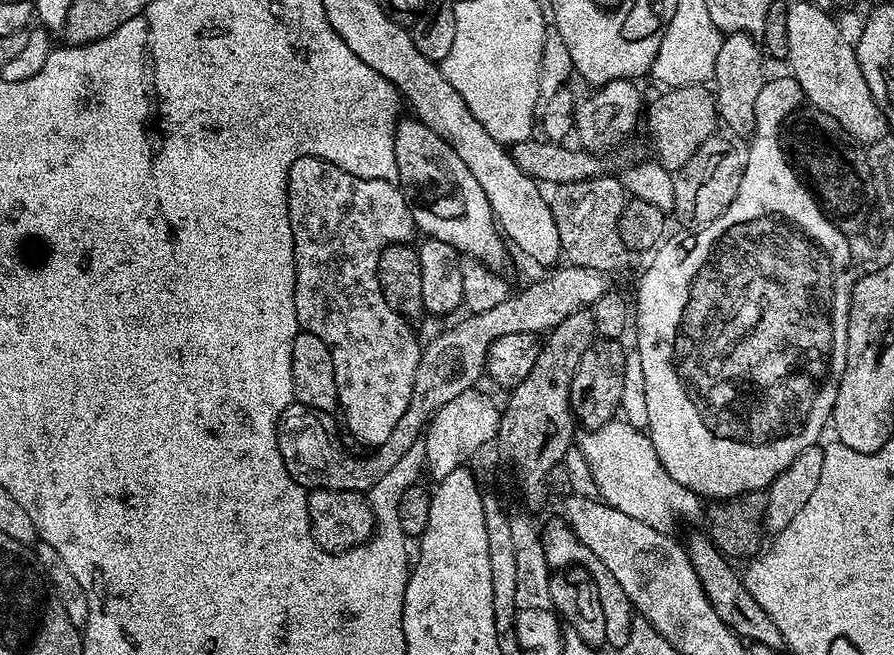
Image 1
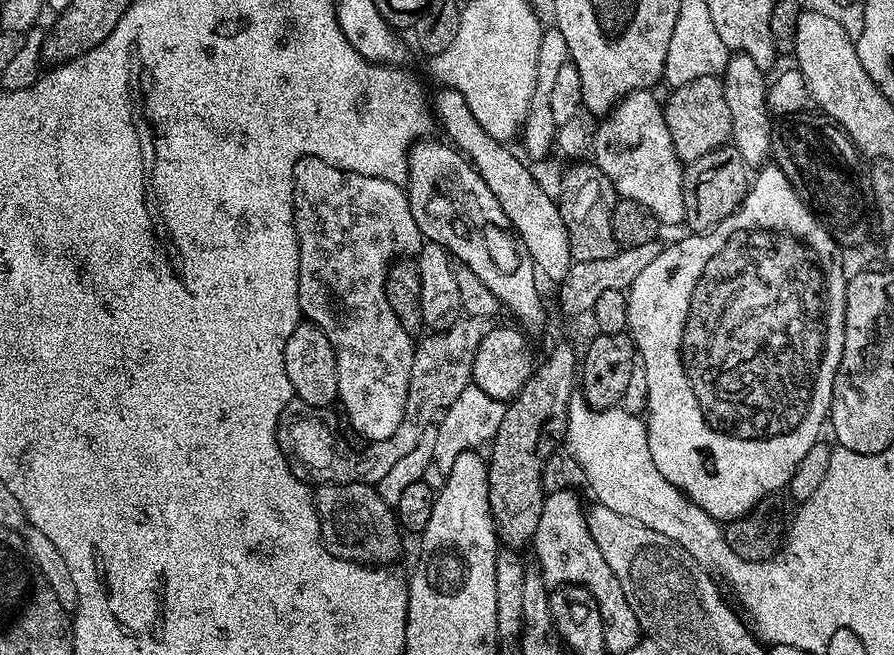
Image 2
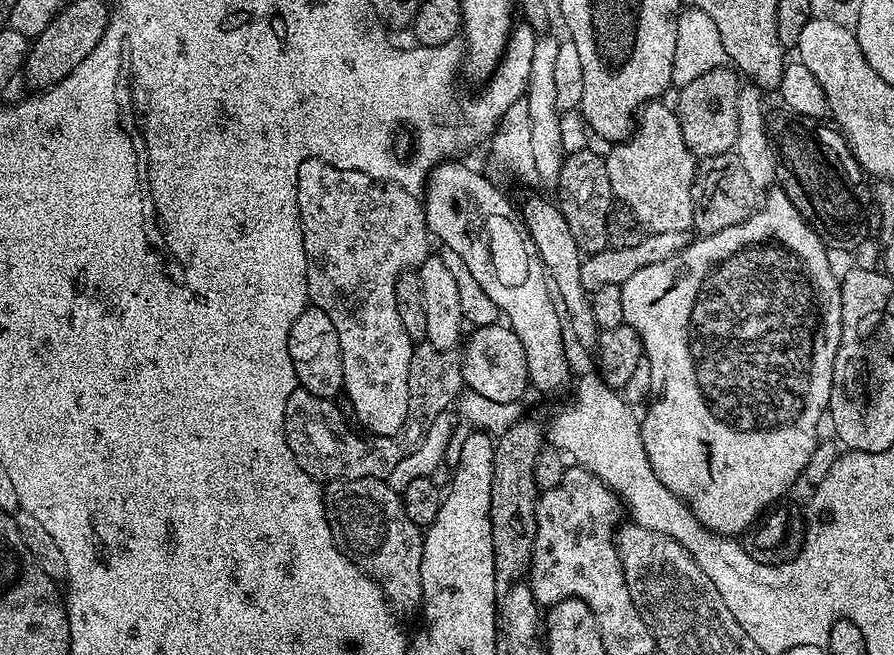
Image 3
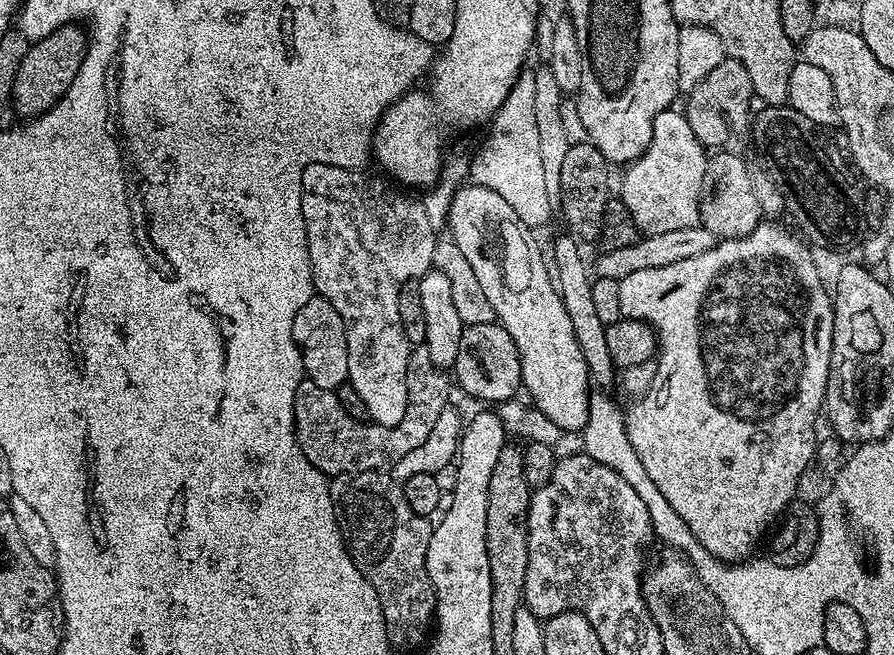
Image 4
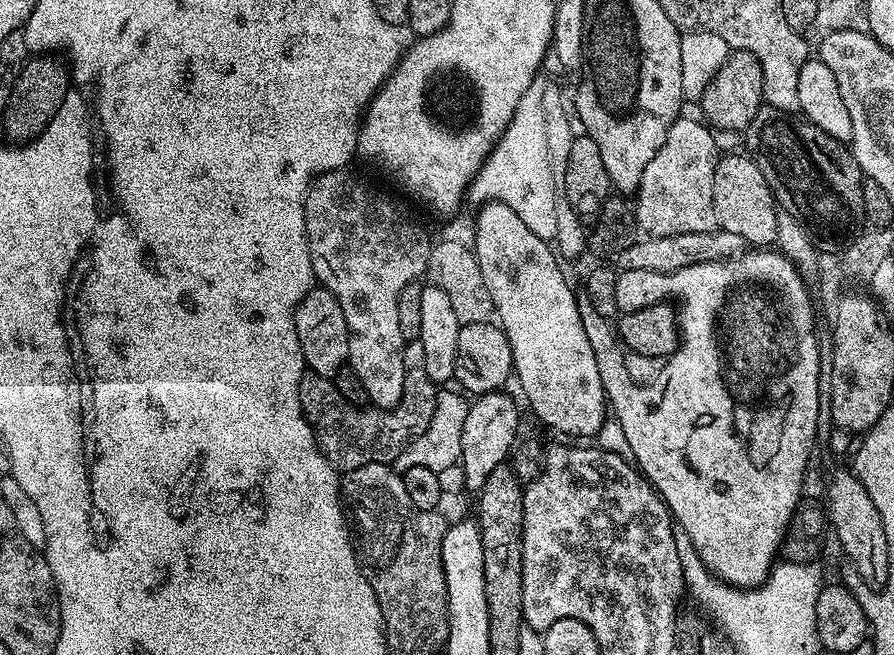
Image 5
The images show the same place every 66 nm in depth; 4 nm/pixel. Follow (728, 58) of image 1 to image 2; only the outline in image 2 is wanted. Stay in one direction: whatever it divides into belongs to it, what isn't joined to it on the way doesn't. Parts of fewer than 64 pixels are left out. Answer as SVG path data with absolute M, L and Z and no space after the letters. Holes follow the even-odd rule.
M735 53L729 57L722 73L723 93L730 109L731 145L738 150L750 168L761 167L771 153L773 123L767 105L765 71L749 55Z

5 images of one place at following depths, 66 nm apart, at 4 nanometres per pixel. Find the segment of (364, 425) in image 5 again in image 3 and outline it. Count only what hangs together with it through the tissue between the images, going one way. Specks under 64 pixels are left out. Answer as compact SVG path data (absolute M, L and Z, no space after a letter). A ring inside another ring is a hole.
M427 342L417 343L413 347L410 358L410 378L408 379L408 413L403 430L396 436L369 435L368 441L360 440L359 434L361 435L361 433L359 431L356 431L357 433L351 432L348 429L343 414L335 408L335 403L332 400L324 400L322 397L310 394L304 388L297 386L294 394L290 394L290 398L286 402L284 433L298 466L302 466L302 470L306 474L310 474L312 479L321 482L357 480L358 478L385 479L394 470L394 466L398 466L398 462L402 462L402 458L414 454L414 450L418 450L422 438L426 438L426 430L430 430L430 422L434 422L434 418L438 418L438 414L449 411L457 403L464 388L464 379L460 373L459 359L455 355L452 357L452 355L451 351L435 348Z

